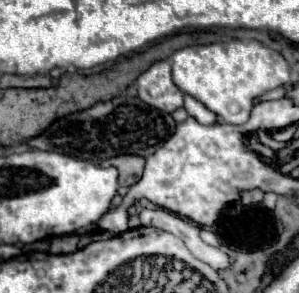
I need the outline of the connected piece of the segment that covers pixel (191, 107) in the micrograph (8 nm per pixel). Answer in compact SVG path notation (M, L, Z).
M184 95L184 109L188 111L188 115L196 117L196 119L202 121L204 125L216 123L216 115L214 115L210 109L206 109L198 99L194 99L194 97L190 97L190 95Z

